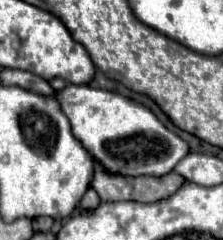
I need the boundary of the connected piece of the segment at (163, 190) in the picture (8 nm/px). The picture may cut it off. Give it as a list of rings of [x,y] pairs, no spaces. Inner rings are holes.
[[[95,160],[93,174],[93,190],[101,196],[101,200],[117,202],[117,200],[137,200],[137,202],[155,202],[171,196],[185,182],[179,174],[165,174],[165,178],[141,176],[141,178],[125,178],[123,174],[109,174]]]

